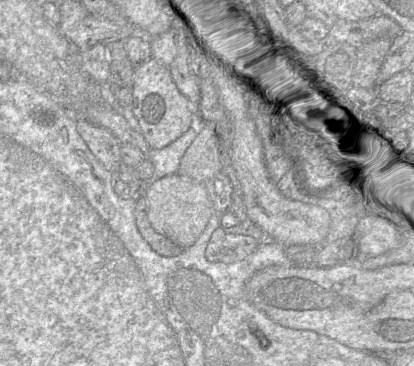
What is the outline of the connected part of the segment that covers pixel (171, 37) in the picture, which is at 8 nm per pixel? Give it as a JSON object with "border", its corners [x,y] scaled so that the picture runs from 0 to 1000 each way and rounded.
{"border":[[[437,33],[432,77],[415,77],[365,104],[365,156],[399,183],[413,178],[449,112],[449,55]]]}

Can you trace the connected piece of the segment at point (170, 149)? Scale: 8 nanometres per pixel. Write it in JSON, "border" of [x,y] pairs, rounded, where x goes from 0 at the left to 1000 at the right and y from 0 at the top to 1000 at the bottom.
{"border":[[[469,317],[459,350],[428,383],[396,404],[362,407],[357,434],[370,448],[370,481],[350,497],[372,497],[396,481],[428,473],[447,413],[488,350],[490,344],[481,344]]]}

